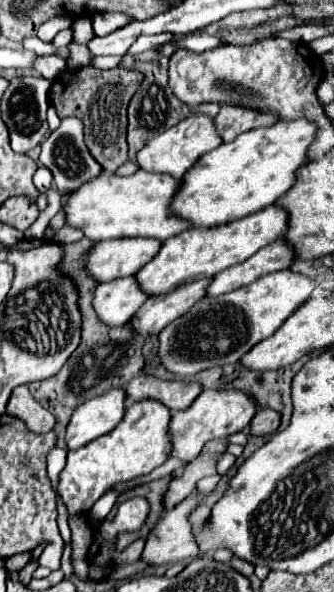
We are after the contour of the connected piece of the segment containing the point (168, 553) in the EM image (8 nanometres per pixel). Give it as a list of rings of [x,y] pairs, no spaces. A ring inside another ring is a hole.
[[[193,491],[171,511],[165,511],[157,527],[151,531],[141,559],[149,561],[151,565],[163,565],[163,563],[177,563],[189,557],[197,557],[199,545],[195,541],[195,533],[189,523],[189,513],[199,503],[203,503],[207,495],[209,493]]]

